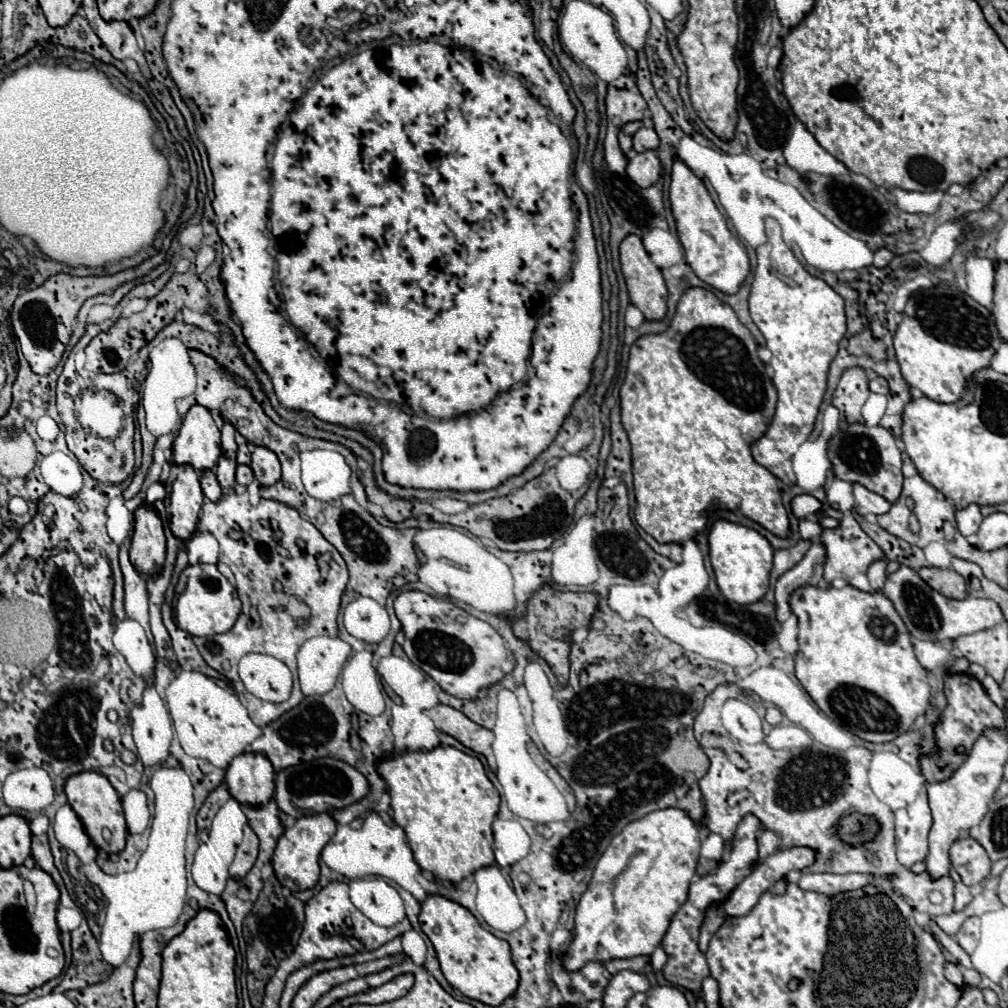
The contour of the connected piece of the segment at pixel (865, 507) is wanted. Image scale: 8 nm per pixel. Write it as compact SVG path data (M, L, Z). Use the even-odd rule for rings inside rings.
M852 483L852 489L854 489L854 499L856 499L856 511L860 515L868 515L868 513L882 515L884 511L888 511L890 503L882 495L866 489L860 483Z

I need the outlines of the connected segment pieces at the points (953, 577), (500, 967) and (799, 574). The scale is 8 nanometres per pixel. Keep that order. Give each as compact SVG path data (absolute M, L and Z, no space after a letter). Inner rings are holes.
M924 567L918 571L920 577L938 593L950 597L950 599L966 599L966 583L956 571L952 569L936 569L936 567Z
M428 895L428 899L422 903L420 925L436 949L446 981L454 989L462 991L462 995L492 1007L498 1007L508 997L516 995L520 975L512 963L510 945L482 929L466 907L460 907L458 903L444 897Z
M812 541L812 547L804 559L786 571L776 583L776 617L784 623L790 617L790 593L798 587L816 587L822 581L822 569L826 561L826 547L820 541Z

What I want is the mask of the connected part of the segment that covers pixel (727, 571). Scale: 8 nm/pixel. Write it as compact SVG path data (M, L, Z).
M720 519L712 525L708 543L710 543L710 561L712 561L716 581L718 581L722 595L728 601L738 603L738 605L748 605L748 603L760 601L766 595L768 585L770 585L772 553L774 553L772 545L766 541L766 537L750 527Z

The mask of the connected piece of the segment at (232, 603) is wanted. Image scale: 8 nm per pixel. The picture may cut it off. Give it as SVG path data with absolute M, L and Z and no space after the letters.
M188 565L180 579L186 579L186 589L180 593L176 603L176 625L190 635L216 635L232 629L240 615L240 599L236 589L216 569L216 565Z

